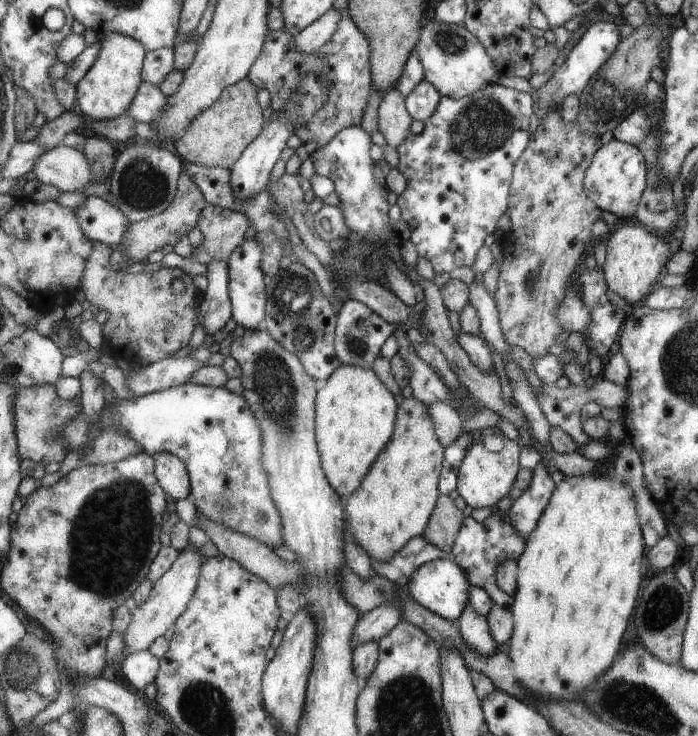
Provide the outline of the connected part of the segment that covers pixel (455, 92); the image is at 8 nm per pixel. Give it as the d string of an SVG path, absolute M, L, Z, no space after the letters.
M431 17L421 30L420 42L417 42L415 52L423 68L424 79L439 92L441 97L459 99L468 96L483 86L494 83L500 76L495 64L489 59L488 52L462 25L446 24Z

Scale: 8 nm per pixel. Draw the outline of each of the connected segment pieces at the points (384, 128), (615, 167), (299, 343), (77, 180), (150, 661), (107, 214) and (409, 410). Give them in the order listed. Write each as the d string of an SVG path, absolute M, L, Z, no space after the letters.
M395 88L382 94L377 114L377 129L384 143L391 148L401 145L409 134L411 118L405 109L403 96Z
M615 139L597 149L583 180L584 190L595 205L614 214L620 221L633 219L646 184L646 166L641 151L636 146Z
M293 261L285 268L279 268L265 281L265 318L263 330L289 354L300 359L301 366L311 378L322 383L340 365L333 348L333 329L336 314L331 300L319 288L315 274L303 264Z
M56 145L35 158L31 171L41 184L53 185L62 192L83 192L83 186L91 183L92 167L78 148Z
M145 649L133 651L133 654L127 655L122 660L119 670L123 672L131 685L142 691L146 684L153 682L158 673L158 666L158 658Z
M88 196L73 210L83 234L105 245L120 245L129 228L128 216L104 199Z
M413 396L403 398L401 404L397 405L397 420L391 440L372 462L360 485L345 498L346 527L369 558L374 558L377 562L389 561L409 540L423 534L424 526L428 524L428 518L435 508L436 498L441 495L437 486L441 466L443 446L436 437L428 406Z

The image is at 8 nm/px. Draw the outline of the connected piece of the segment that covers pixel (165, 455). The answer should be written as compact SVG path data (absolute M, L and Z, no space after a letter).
M165 451L153 453L151 457L156 459L156 477L165 494L174 501L189 497L191 487L184 462L177 455Z

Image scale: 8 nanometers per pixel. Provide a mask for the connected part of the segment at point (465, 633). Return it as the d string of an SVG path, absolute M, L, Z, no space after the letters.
M468 602L457 619L460 637L471 650L481 656L487 656L500 648L490 635L486 617L474 613L473 607Z

